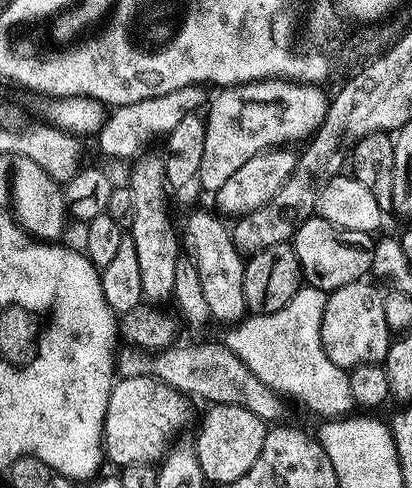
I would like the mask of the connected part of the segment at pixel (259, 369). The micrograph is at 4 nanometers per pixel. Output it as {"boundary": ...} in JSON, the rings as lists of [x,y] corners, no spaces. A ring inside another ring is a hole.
{"boundary":[[[303,286],[294,294],[291,302],[287,302],[287,306],[274,312],[250,315],[236,326],[230,327],[223,344],[269,389],[295,396],[311,411],[325,416],[321,418],[341,418],[355,403],[349,385],[350,373],[335,366],[335,362],[327,358],[321,344],[326,299],[324,287]]]}

